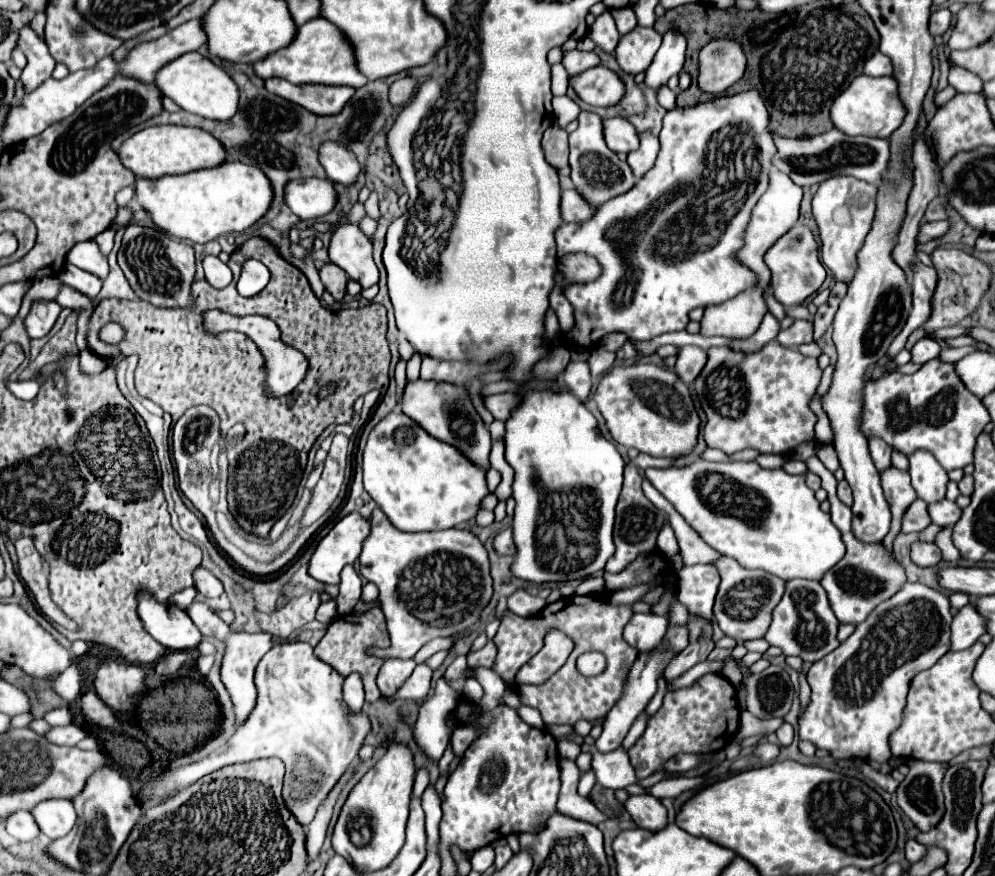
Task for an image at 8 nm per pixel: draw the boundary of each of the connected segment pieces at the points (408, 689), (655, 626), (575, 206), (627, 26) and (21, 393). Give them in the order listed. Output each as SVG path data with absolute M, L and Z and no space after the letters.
M419 664L413 670L413 674L407 678L407 682L401 686L401 690L395 696L389 697L388 700L419 700L419 698L425 698L429 694L429 688L431 688L431 676L433 676L433 670L425 664Z
M637 614L625 626L623 636L639 652L651 652L651 648L657 648L657 644L663 640L665 632L667 632L667 620L663 616Z
M563 190L561 214L565 222L585 222L593 212L597 212L597 208L593 208L593 204L585 204L585 200L581 200L581 192Z
M633 8L613 10L613 16L615 16L615 22L617 22L619 34L627 34L627 32L631 32L631 30L637 26L637 18L635 18Z
M9 380L9 390L21 400L33 400L37 396L39 388L41 386L37 380L15 380L15 382Z

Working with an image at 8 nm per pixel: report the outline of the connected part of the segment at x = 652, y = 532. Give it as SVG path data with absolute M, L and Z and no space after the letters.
M637 468L637 474L625 474L625 482L623 482L623 490L621 490L621 496L619 496L619 504L617 504L617 518L615 518L615 530L613 530L613 542L615 542L615 554L609 558L605 570L607 572L621 572L629 562L633 562L637 558L639 552L649 552L649 550L655 550L655 540L657 540L657 534L663 526L663 512L659 512L643 494L641 490L641 482L643 482L643 476L639 474L639 468Z

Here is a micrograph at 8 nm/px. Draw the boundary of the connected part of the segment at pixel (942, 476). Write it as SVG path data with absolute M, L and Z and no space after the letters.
M917 450L913 456L909 456L909 474L917 496L927 504L945 498L945 486L949 478L929 450Z

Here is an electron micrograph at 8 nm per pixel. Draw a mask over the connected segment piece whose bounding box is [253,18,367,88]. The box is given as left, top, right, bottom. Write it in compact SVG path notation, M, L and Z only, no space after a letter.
M325 18L309 20L307 24L299 26L297 38L287 48L267 56L265 60L259 60L253 66L257 76L263 80L279 76L293 84L329 84L329 86L353 86L353 88L361 88L367 84L367 76L361 74L357 68L353 44L349 44L349 38Z

